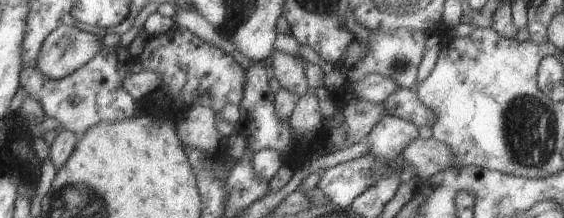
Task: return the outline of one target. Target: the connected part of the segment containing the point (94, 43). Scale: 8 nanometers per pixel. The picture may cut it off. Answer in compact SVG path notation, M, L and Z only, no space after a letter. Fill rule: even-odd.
M61 26L46 37L38 53L36 69L46 79L63 79L87 65L100 49L103 46L98 35Z

